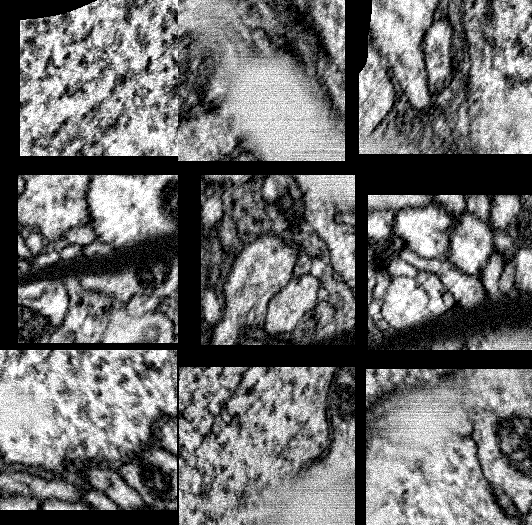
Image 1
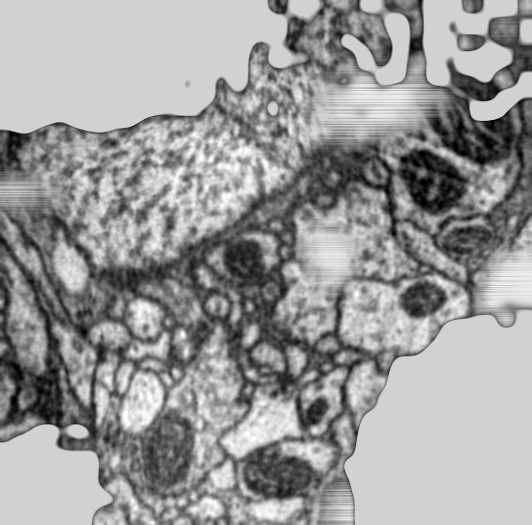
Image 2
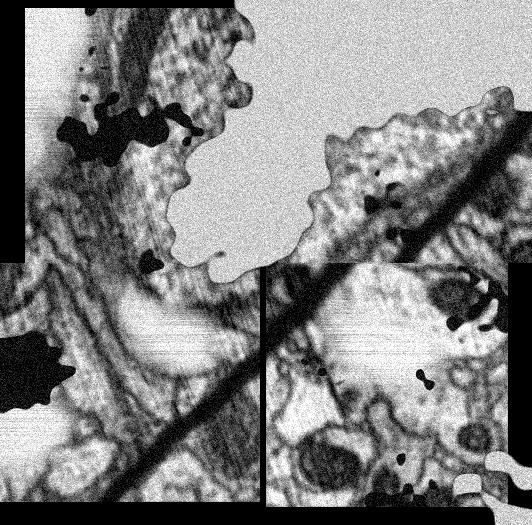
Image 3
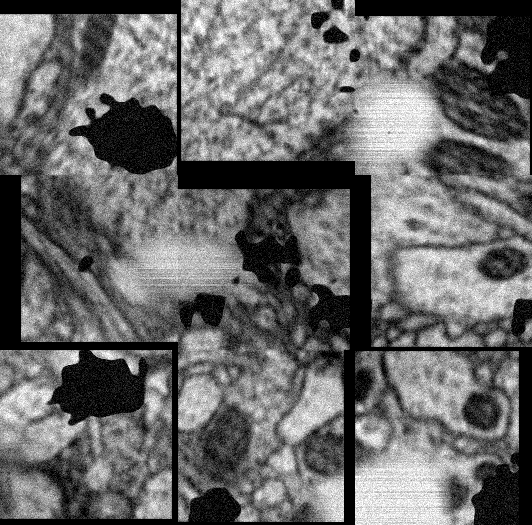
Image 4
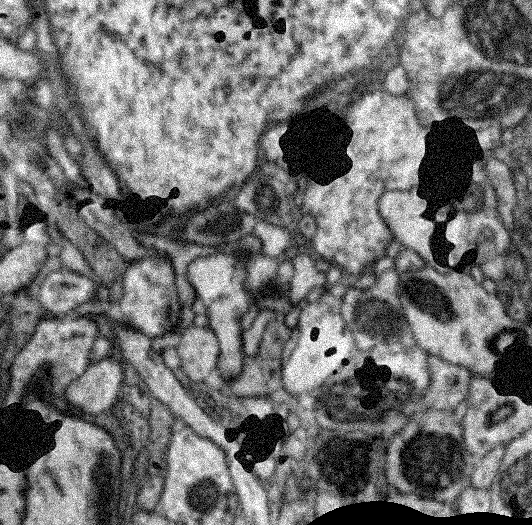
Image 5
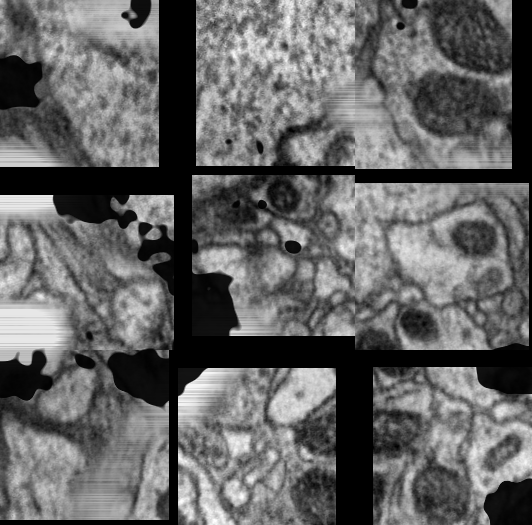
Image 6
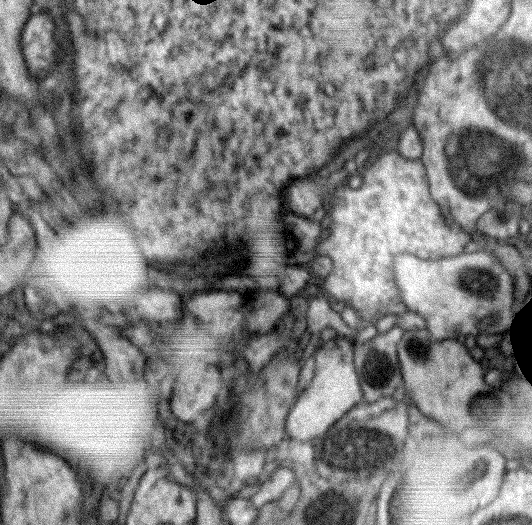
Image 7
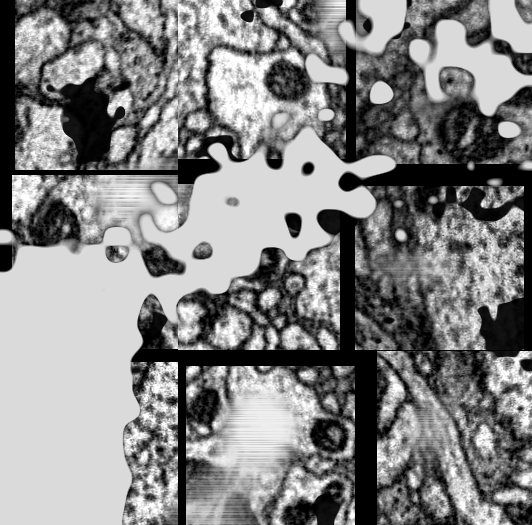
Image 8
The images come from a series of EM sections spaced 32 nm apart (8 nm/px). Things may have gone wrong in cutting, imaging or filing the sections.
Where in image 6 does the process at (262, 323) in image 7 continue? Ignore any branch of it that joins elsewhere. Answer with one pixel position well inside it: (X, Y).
(278, 268)

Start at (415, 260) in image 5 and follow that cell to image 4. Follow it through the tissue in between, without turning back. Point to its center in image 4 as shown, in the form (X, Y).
(415, 322)

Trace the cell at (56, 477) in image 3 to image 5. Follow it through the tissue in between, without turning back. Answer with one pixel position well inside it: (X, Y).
(97, 391)

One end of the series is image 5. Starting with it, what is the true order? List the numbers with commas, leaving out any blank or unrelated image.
5, 6, 7, 1, 8, 4, 2, 3

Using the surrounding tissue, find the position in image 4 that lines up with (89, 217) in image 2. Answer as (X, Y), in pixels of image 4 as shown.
(129, 222)

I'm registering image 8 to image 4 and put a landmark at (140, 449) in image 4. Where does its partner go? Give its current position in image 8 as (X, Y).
(160, 73)

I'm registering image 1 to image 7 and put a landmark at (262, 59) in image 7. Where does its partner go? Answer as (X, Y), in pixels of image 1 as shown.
(159, 95)

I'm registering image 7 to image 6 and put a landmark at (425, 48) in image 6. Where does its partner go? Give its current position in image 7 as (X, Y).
(469, 96)

